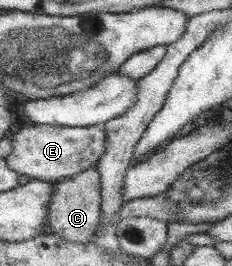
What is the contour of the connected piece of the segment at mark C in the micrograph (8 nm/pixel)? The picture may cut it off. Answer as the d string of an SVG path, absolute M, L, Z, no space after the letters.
M97 167L73 175L62 182L54 183L55 193L51 199L50 228L62 239L74 243L92 243L97 241L97 230L101 225L103 213L101 205L101 175Z

